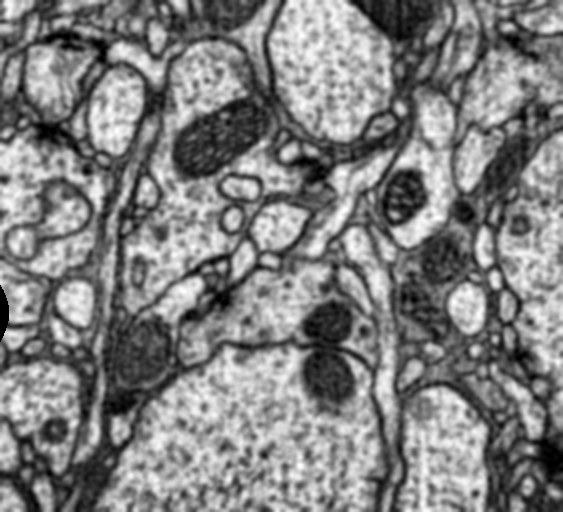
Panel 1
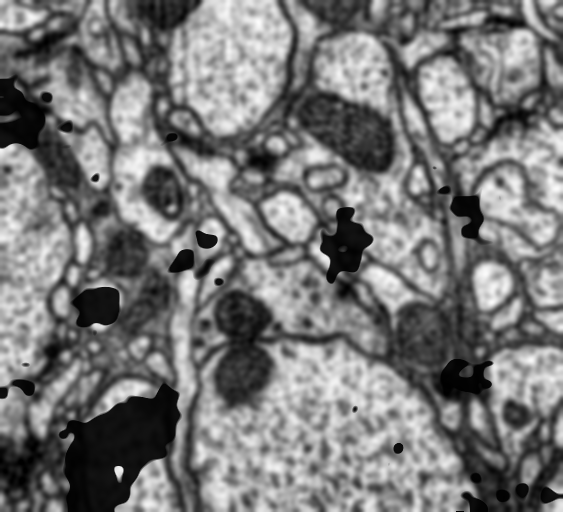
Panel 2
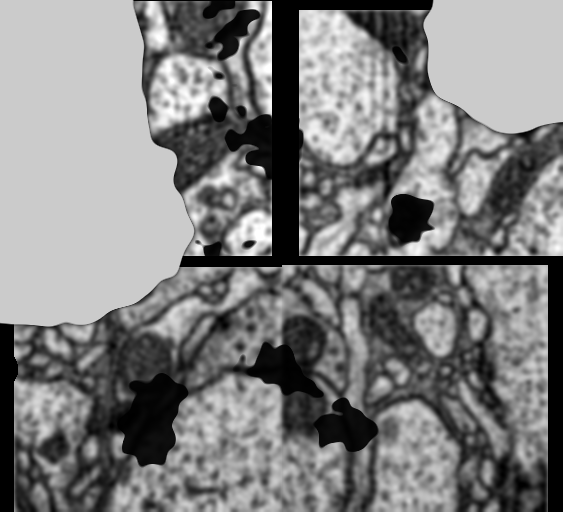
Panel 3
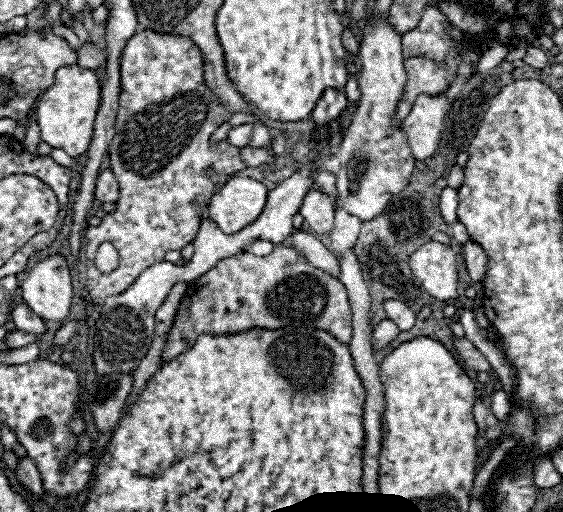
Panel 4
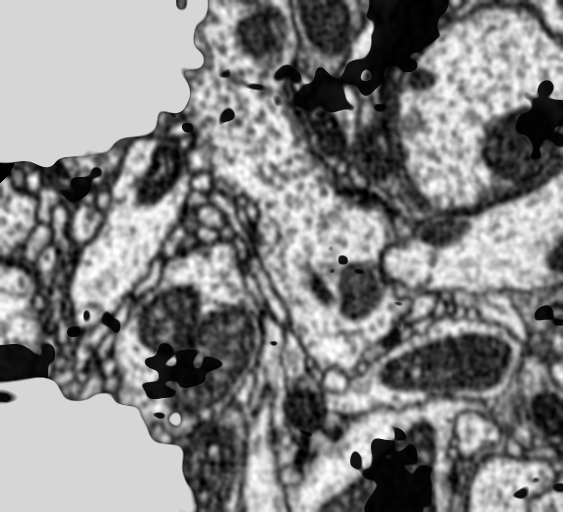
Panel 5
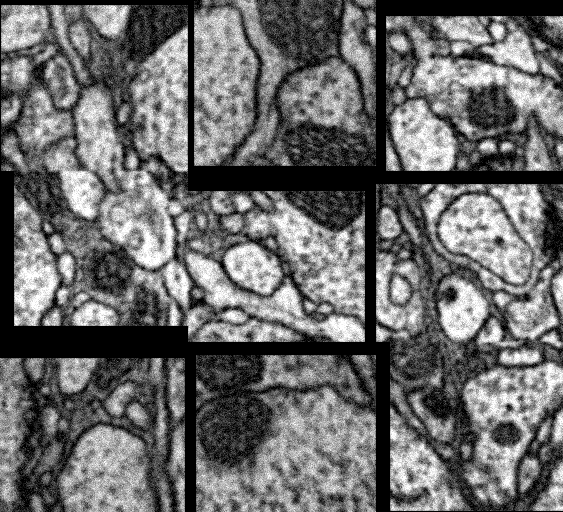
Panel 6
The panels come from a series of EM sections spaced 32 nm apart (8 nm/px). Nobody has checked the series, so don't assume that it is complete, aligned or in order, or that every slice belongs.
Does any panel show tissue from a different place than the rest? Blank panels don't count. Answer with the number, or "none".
5

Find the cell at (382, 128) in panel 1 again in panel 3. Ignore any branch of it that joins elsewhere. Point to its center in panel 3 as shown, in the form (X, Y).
(385, 149)

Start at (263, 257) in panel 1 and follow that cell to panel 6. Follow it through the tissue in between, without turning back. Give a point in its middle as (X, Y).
(233, 316)

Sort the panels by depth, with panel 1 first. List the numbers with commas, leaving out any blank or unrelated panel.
1, 2, 3, 4, 6

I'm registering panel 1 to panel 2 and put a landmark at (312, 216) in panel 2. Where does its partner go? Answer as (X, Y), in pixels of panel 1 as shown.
(254, 225)

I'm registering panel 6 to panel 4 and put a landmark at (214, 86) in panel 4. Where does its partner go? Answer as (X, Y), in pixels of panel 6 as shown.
(272, 122)

